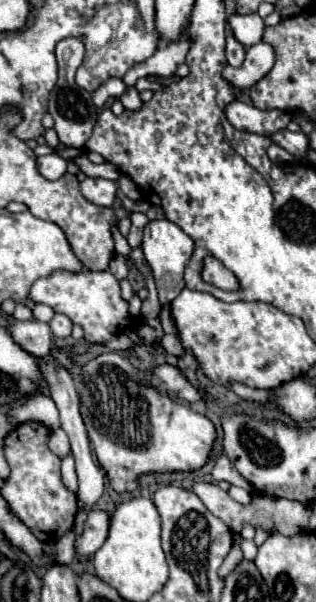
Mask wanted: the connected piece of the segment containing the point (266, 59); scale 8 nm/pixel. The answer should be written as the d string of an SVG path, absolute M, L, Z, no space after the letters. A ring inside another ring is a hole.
M258 42L254 46L248 48L246 52L246 60L240 68L232 68L226 66L222 76L232 82L238 90L242 88L252 88L260 78L264 78L272 66L274 66L274 48L266 42Z

